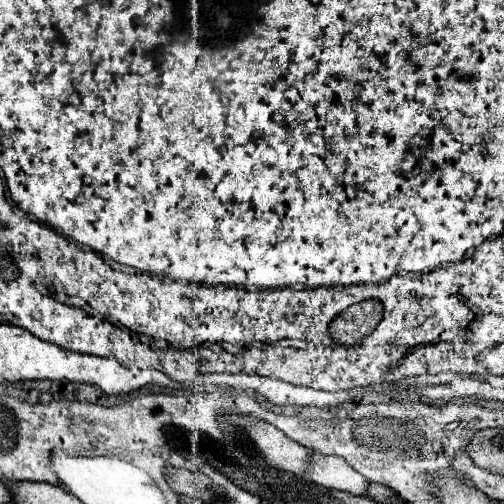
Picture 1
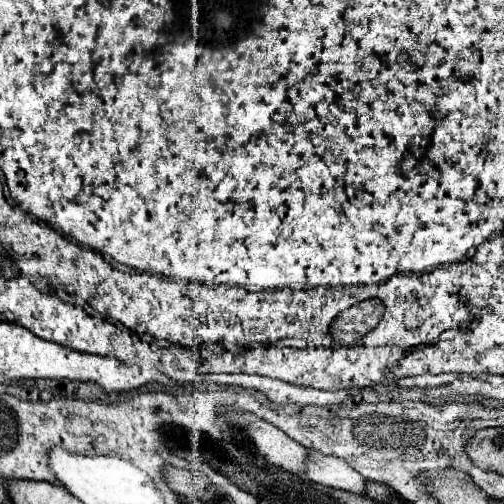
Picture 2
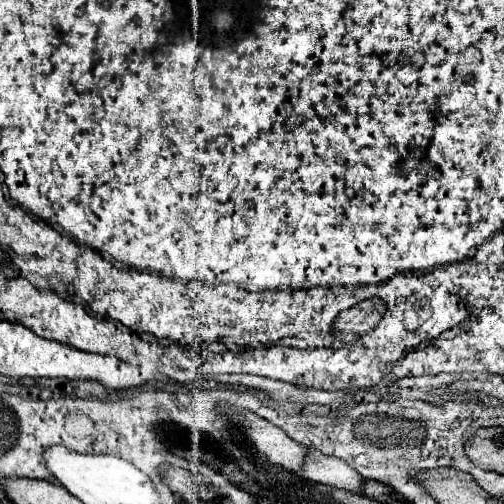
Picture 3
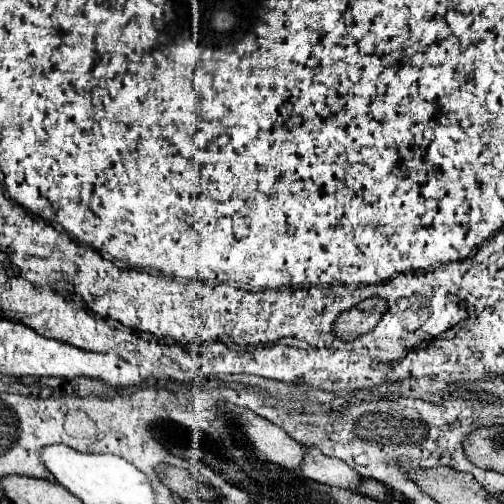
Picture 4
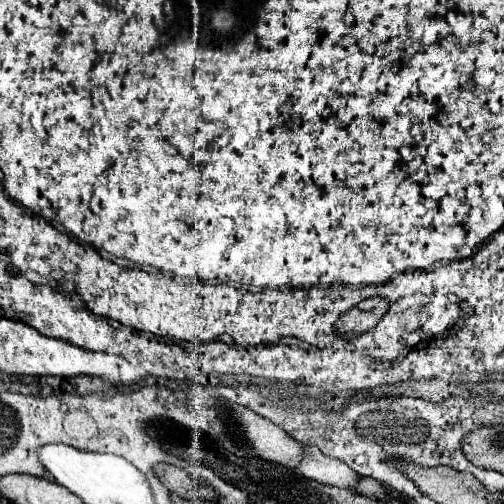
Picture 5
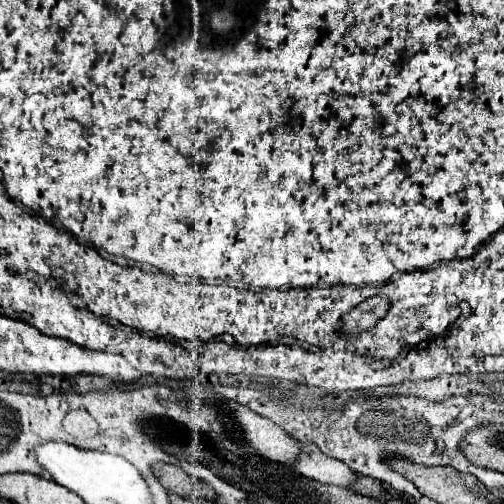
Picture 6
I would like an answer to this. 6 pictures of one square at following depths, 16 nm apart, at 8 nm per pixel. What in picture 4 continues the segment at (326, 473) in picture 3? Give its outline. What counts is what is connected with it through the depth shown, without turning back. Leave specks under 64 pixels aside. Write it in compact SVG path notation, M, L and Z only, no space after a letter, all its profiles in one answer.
M306 446L300 470L310 480L336 488L346 488L346 490L356 490L362 478L346 462L324 456L316 446Z

